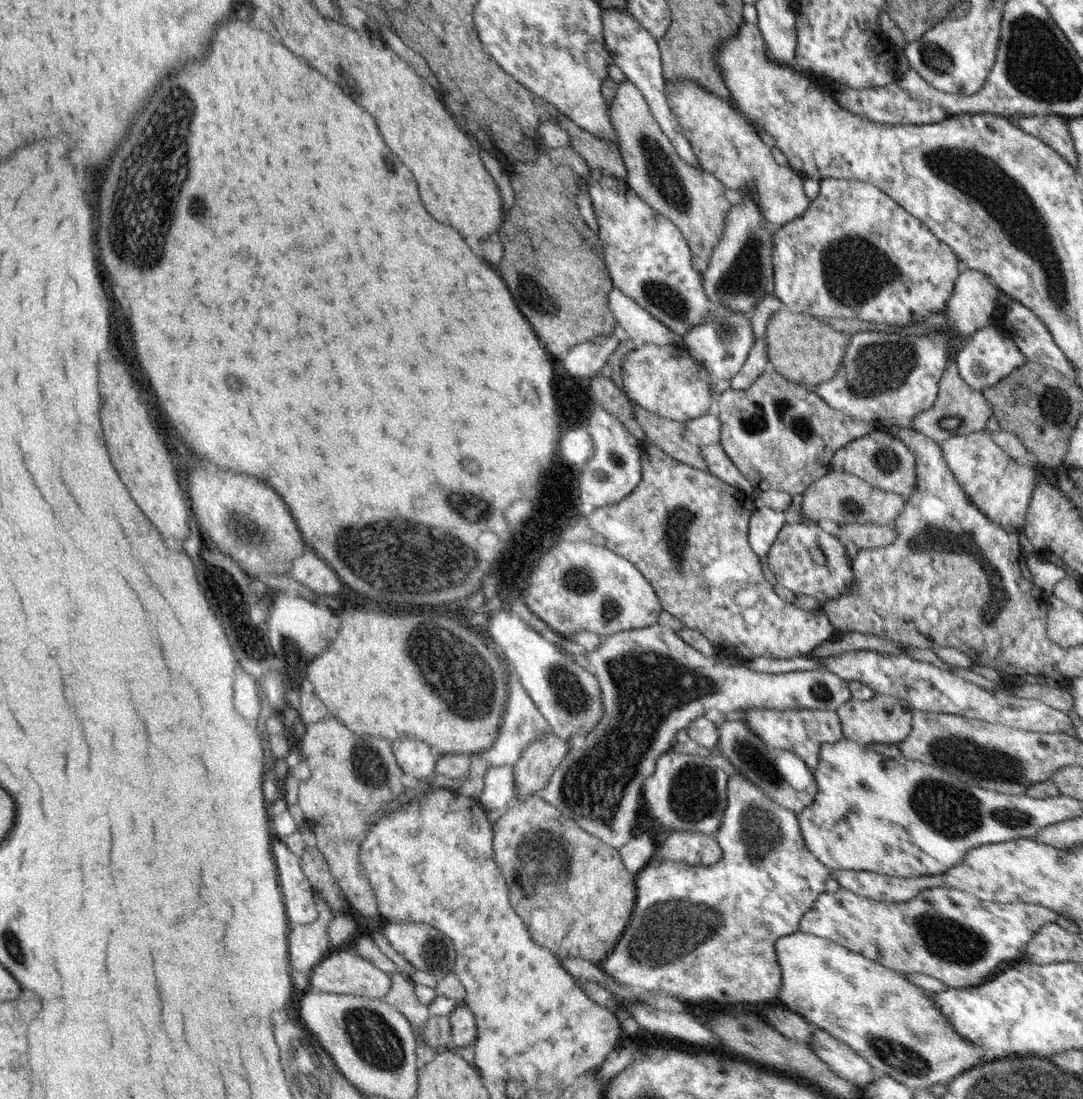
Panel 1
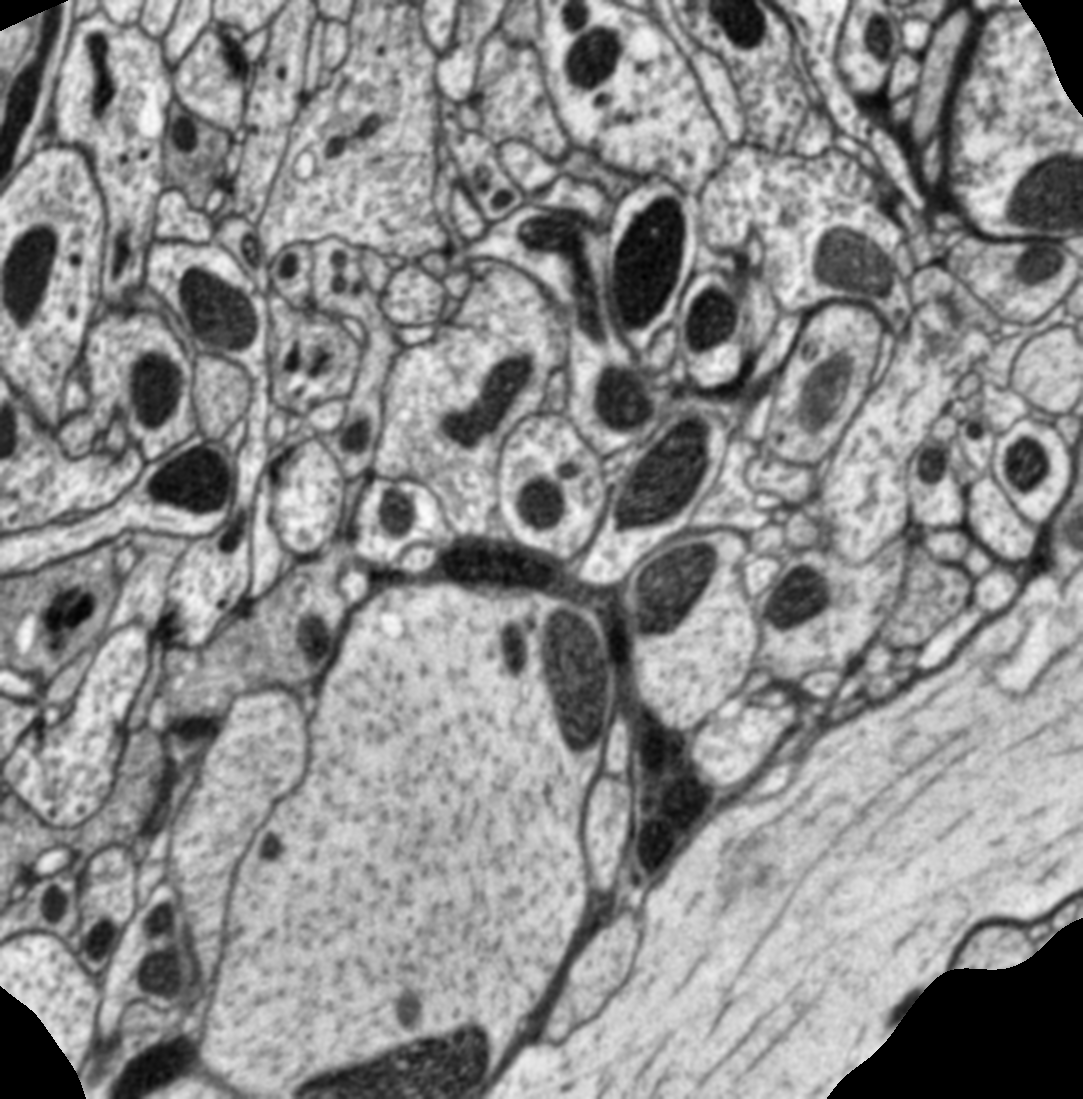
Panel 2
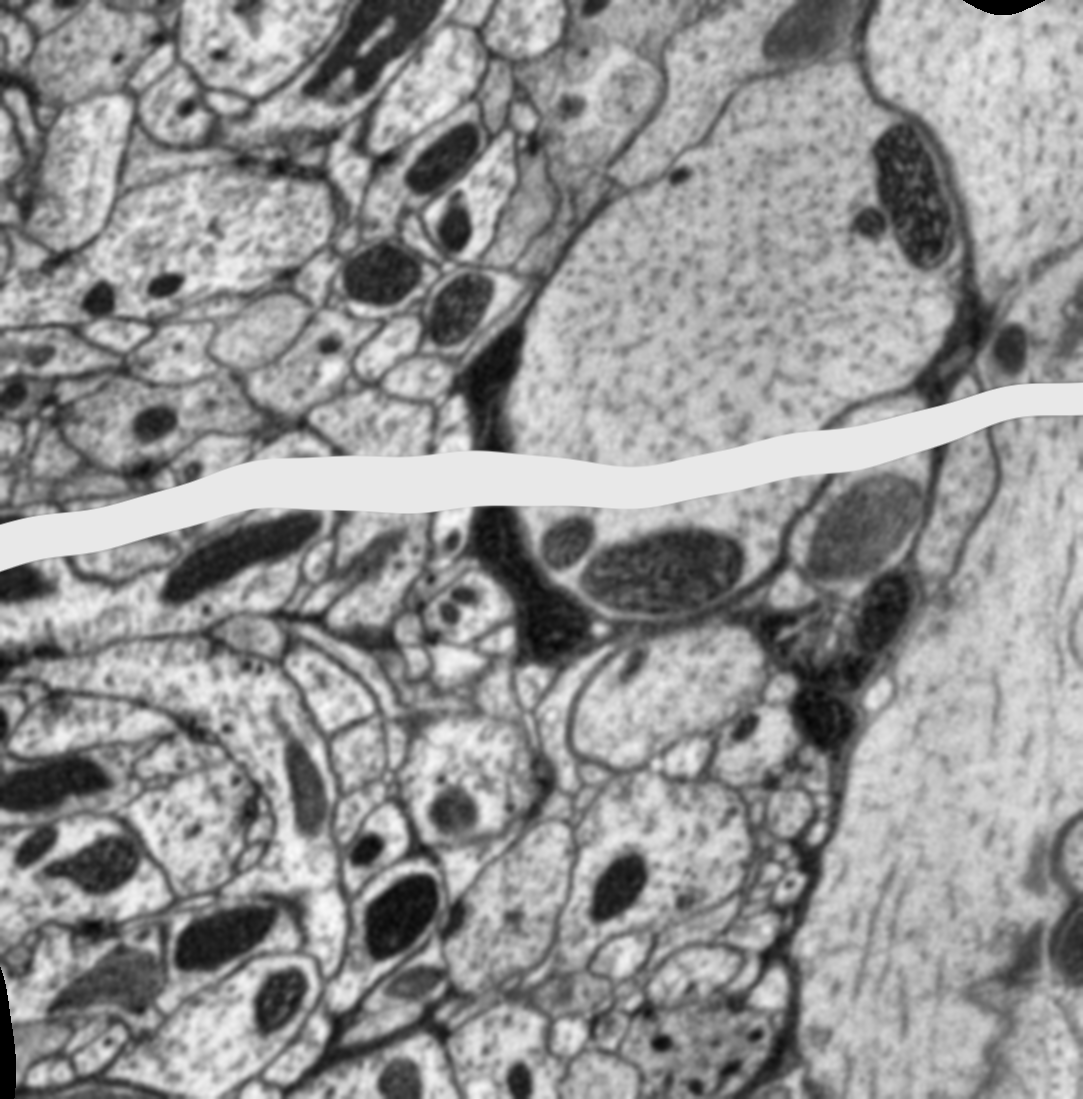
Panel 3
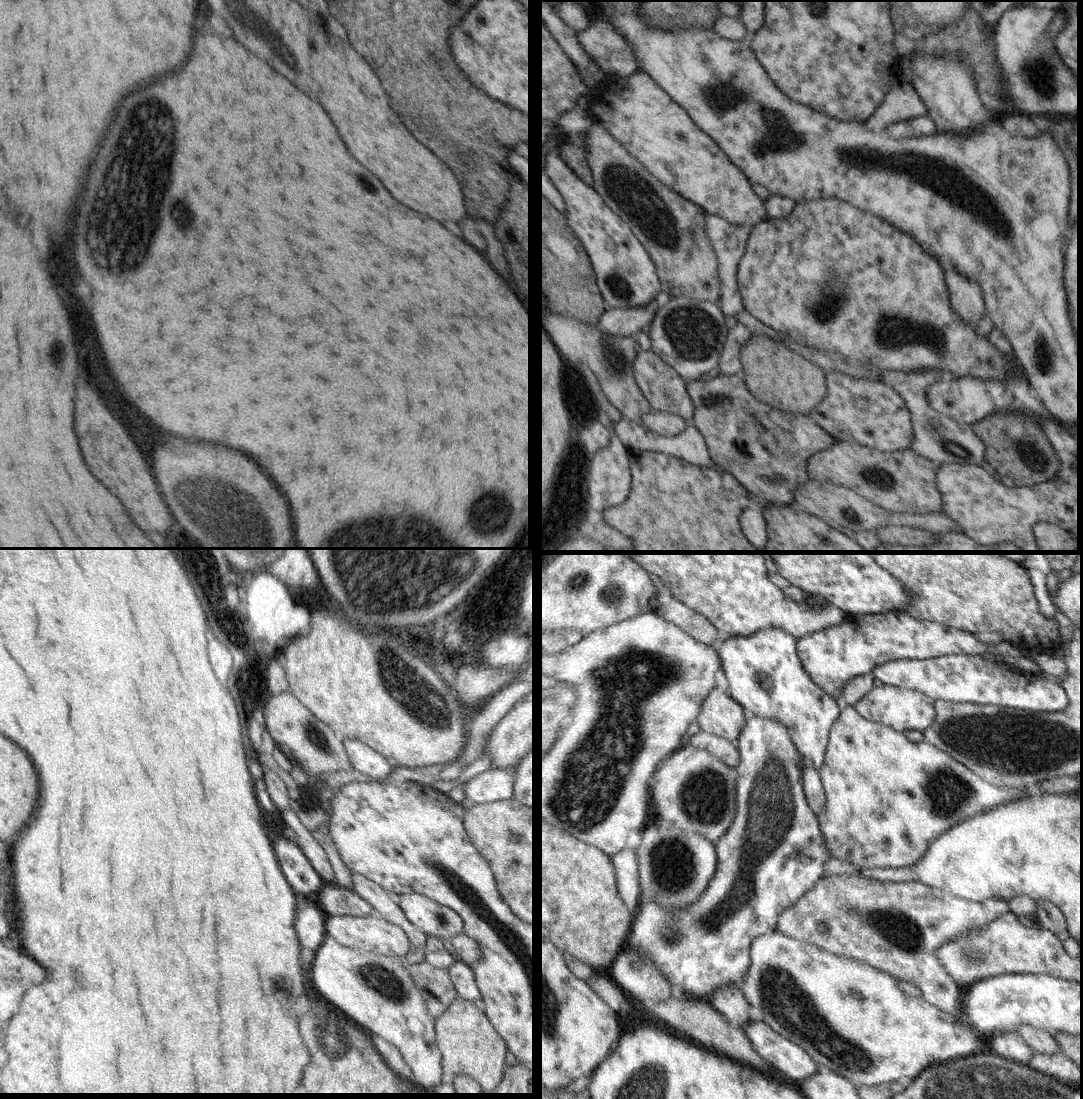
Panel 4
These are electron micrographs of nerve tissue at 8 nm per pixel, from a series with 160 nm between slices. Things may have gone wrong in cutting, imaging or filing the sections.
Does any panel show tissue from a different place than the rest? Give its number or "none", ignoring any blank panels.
none

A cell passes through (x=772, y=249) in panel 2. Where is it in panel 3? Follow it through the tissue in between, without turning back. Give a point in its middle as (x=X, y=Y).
(x=258, y=716)

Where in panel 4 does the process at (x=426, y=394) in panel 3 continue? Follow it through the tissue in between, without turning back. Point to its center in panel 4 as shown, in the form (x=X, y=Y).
(x=659, y=423)

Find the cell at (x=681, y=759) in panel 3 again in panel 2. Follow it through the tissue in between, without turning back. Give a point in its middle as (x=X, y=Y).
(x=760, y=571)

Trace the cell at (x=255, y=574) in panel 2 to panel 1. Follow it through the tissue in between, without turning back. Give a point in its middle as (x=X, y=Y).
(x=643, y=328)

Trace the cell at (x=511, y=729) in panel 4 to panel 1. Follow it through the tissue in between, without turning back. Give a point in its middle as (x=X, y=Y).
(x=541, y=759)

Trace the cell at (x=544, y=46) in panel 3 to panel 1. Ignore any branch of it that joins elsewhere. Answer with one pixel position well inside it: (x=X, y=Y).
(x=541, y=28)

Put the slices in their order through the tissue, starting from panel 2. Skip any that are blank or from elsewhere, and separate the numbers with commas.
2, 1, 4, 3

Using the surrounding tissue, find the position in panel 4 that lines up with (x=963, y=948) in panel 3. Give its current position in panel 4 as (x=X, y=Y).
(x=144, y=927)

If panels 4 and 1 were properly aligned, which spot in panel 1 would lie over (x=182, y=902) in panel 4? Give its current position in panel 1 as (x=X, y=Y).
(x=170, y=925)

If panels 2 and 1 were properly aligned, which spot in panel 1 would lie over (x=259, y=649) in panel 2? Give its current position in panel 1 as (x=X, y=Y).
(x=562, y=259)

